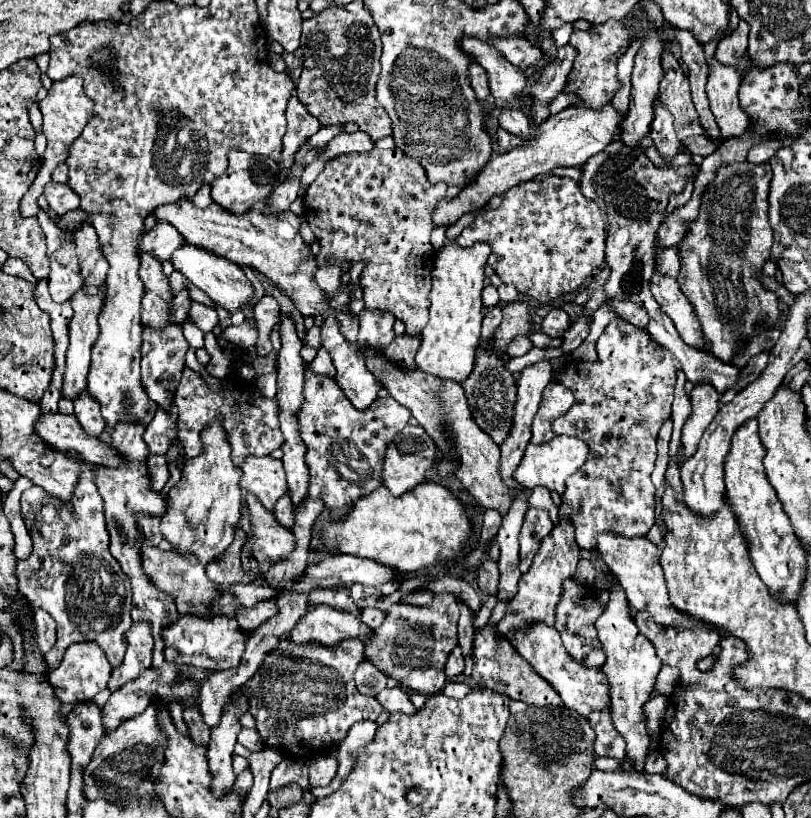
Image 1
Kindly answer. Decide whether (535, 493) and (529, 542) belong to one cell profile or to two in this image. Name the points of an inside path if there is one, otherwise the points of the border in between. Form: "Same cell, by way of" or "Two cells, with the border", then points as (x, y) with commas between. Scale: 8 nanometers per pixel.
Two cells, with the border (530, 506), (546, 509), (550, 513), (552, 522), (555, 525)

